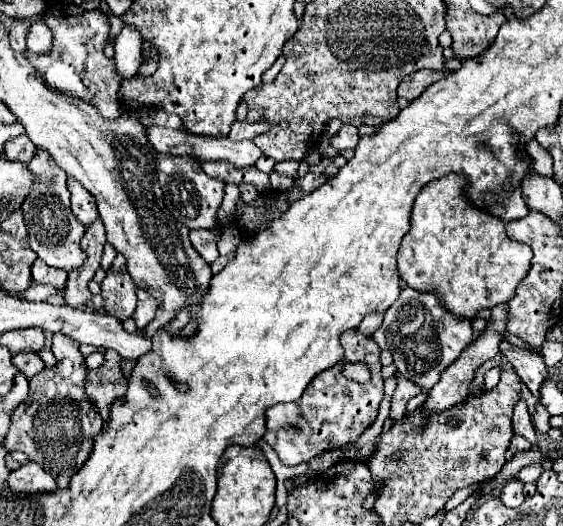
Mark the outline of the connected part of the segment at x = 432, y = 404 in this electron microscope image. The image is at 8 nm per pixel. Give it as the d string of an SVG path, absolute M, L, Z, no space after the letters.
M498 305L498 307L492 309L492 323L490 323L488 329L484 331L484 335L478 337L478 339L474 339L474 343L442 373L442 379L440 379L440 381L436 383L436 387L428 393L428 397L426 397L424 405L422 405L422 407L424 407L424 409L422 409L422 415L424 415L424 417L430 417L432 413L446 411L446 409L458 405L458 401L462 403L462 401L468 397L468 385L472 383L476 369L478 369L484 361L496 357L496 353L498 353L498 345L500 345L500 341L502 341L500 333L506 331L506 315L508 315L508 305Z

